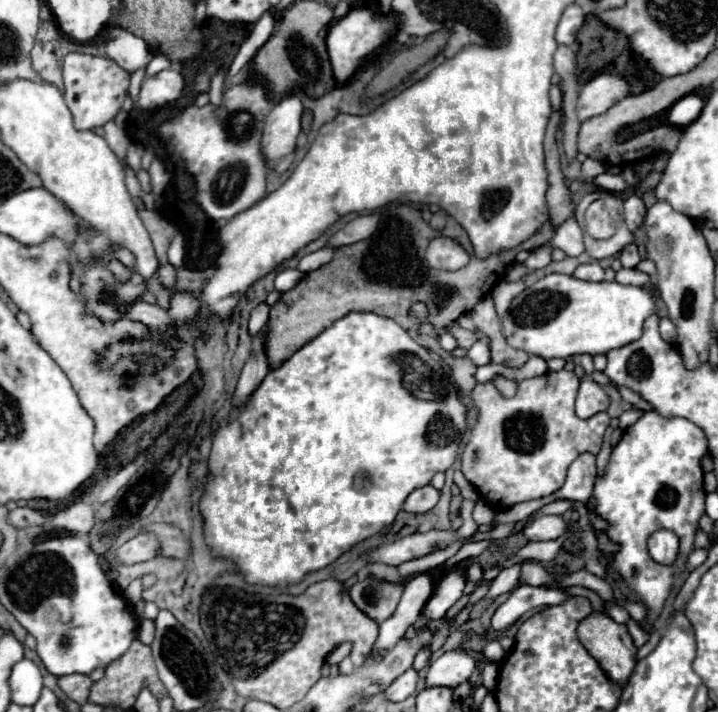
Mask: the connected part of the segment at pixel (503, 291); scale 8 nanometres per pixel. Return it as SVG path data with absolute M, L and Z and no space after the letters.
M520 279L520 281L500 281L494 289L492 289L492 297L494 297L494 303L496 303L496 311L498 315L502 317L502 313L506 313L506 309L510 307L510 301L522 293L522 289L526 287L526 283Z

